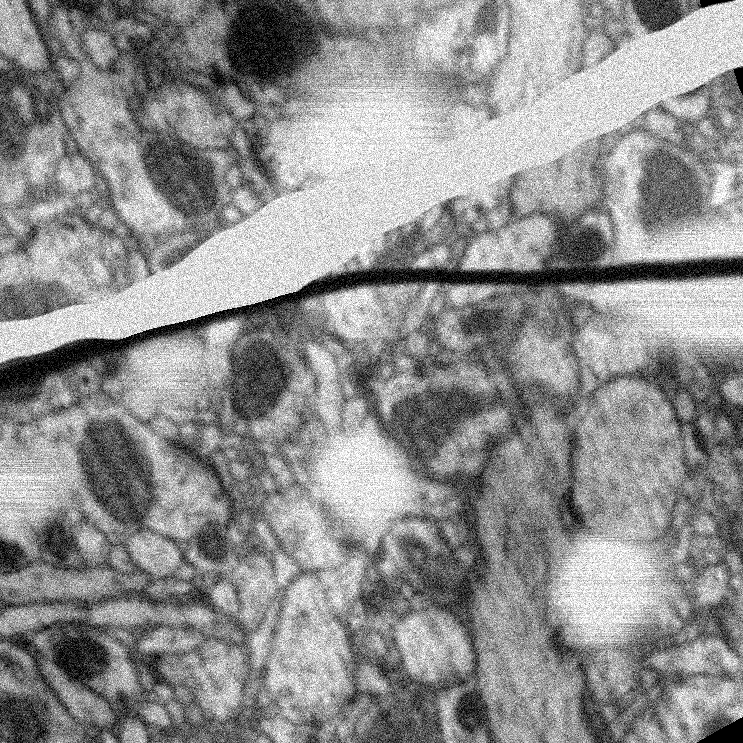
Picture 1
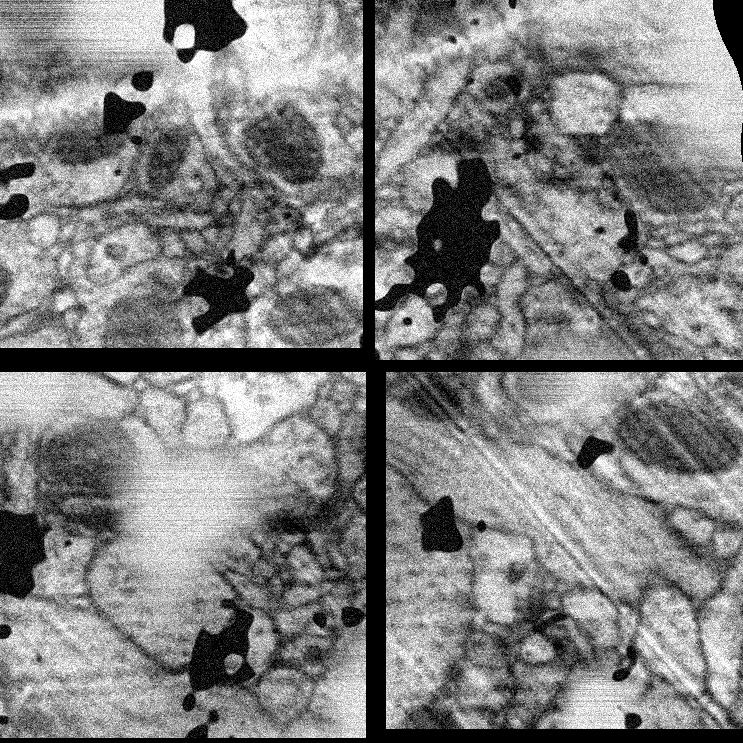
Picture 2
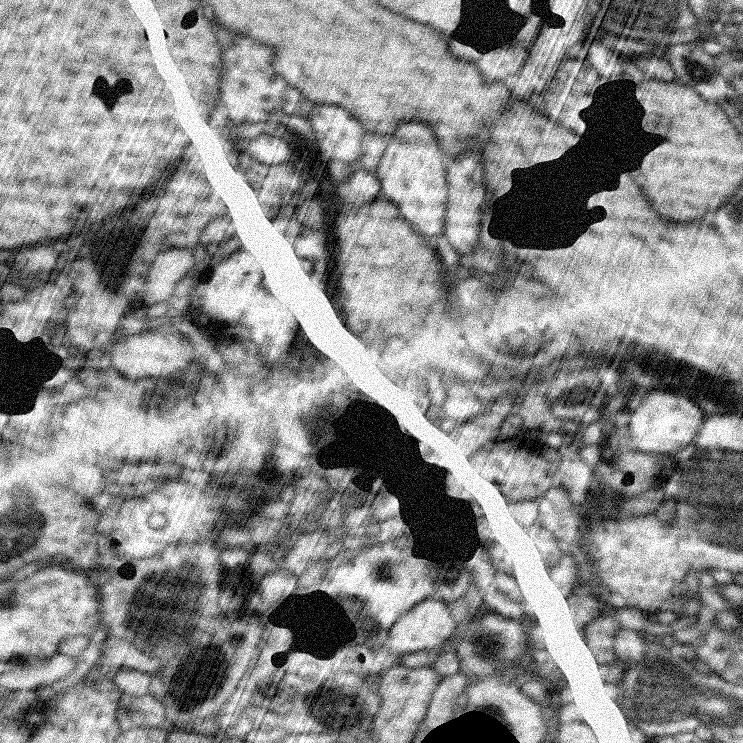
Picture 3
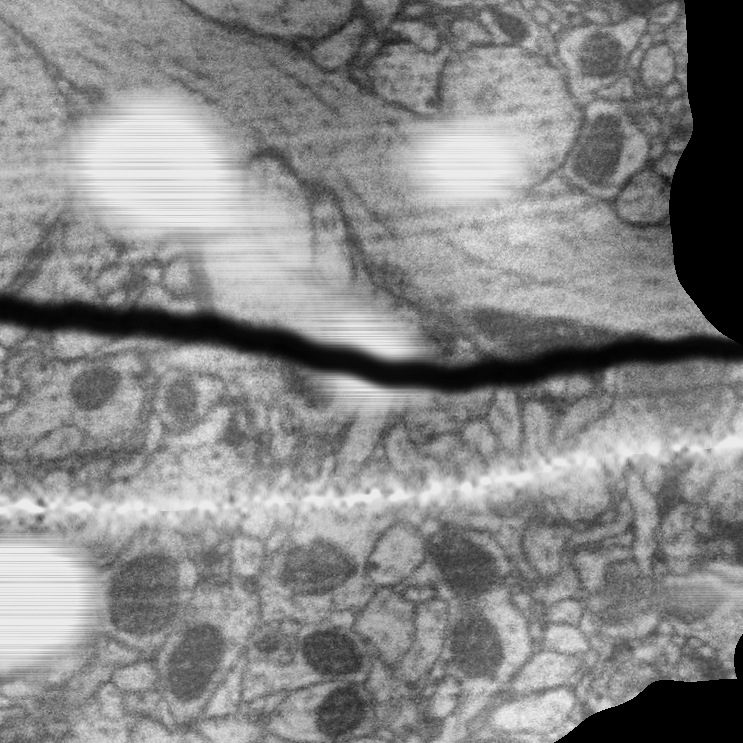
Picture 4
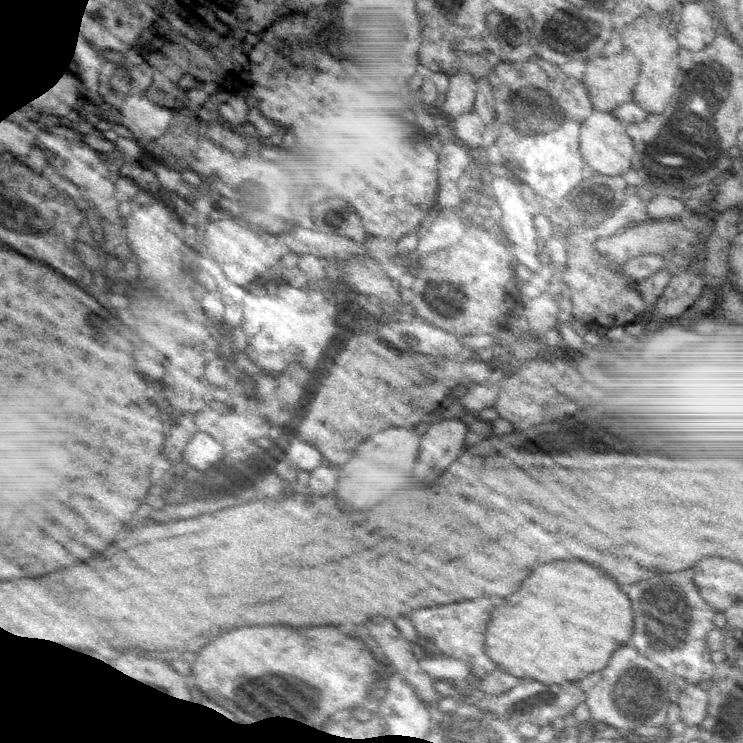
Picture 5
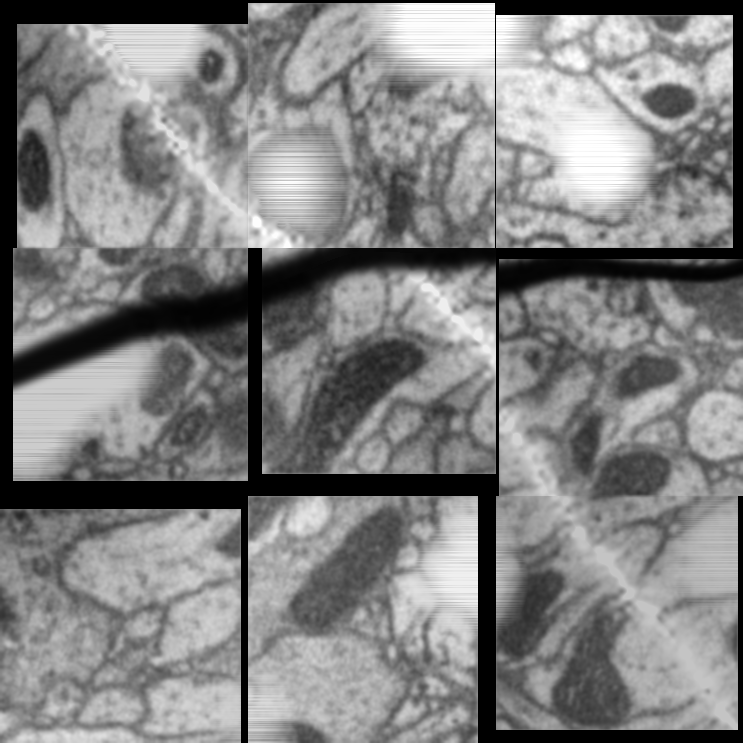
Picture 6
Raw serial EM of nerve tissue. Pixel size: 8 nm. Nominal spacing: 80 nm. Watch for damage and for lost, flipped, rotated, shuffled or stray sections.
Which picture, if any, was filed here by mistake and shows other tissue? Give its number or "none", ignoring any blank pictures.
6

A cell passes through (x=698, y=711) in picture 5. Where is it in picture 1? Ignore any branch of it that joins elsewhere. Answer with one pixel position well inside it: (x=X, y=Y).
(x=710, y=584)

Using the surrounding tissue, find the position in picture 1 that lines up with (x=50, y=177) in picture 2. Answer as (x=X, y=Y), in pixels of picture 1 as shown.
(x=123, y=149)

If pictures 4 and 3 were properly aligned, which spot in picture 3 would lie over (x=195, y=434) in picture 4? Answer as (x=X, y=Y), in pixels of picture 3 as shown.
(x=228, y=463)

